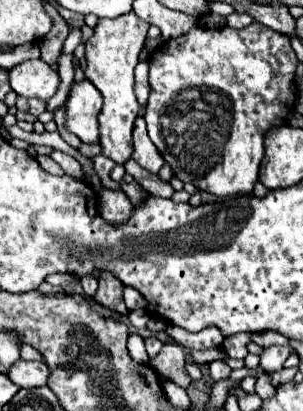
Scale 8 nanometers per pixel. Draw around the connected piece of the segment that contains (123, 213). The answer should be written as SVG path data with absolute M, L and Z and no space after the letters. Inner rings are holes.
M102 190L98 196L98 210L102 218L110 224L122 224L126 218L130 218L134 206L130 204L128 196L124 192L114 192L114 190Z

